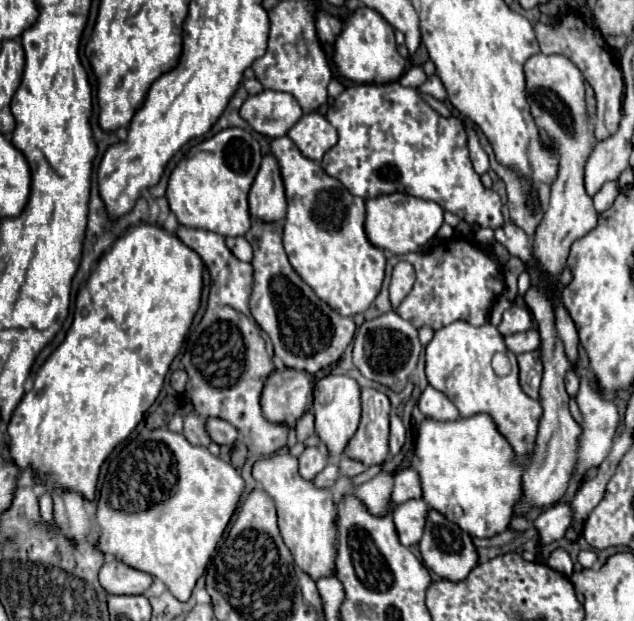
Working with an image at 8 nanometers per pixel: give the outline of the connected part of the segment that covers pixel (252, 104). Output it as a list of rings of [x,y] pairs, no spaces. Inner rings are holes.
[[[264,90],[256,96],[250,96],[240,116],[260,134],[268,138],[286,136],[286,132],[302,118],[302,108],[292,94]]]

